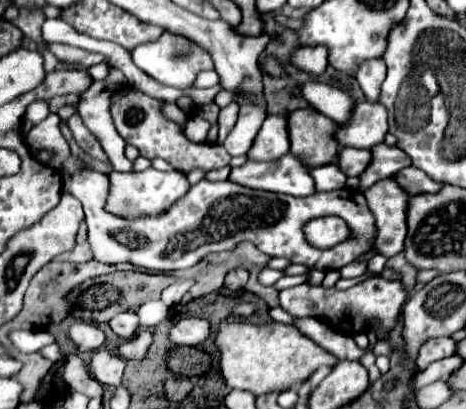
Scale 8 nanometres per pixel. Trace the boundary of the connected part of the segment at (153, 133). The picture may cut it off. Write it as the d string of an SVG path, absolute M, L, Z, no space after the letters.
M124 88L112 98L112 118L118 134L124 138L126 144L132 144L140 150L140 154L148 160L152 158L164 158L170 166L174 166L178 172L190 172L192 168L204 168L204 170L214 170L228 166L232 160L230 154L226 154L224 146L218 144L194 144L186 136L182 136L182 130L176 122L168 120L162 114L162 102L156 98L150 98L142 94L136 88Z

